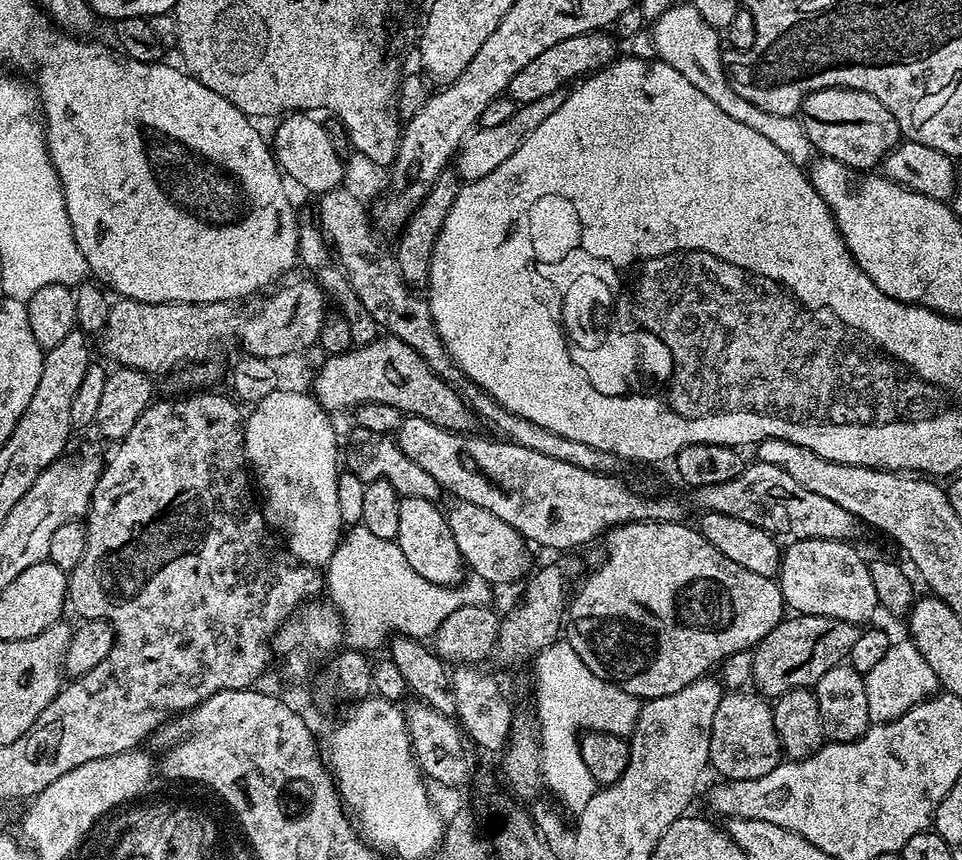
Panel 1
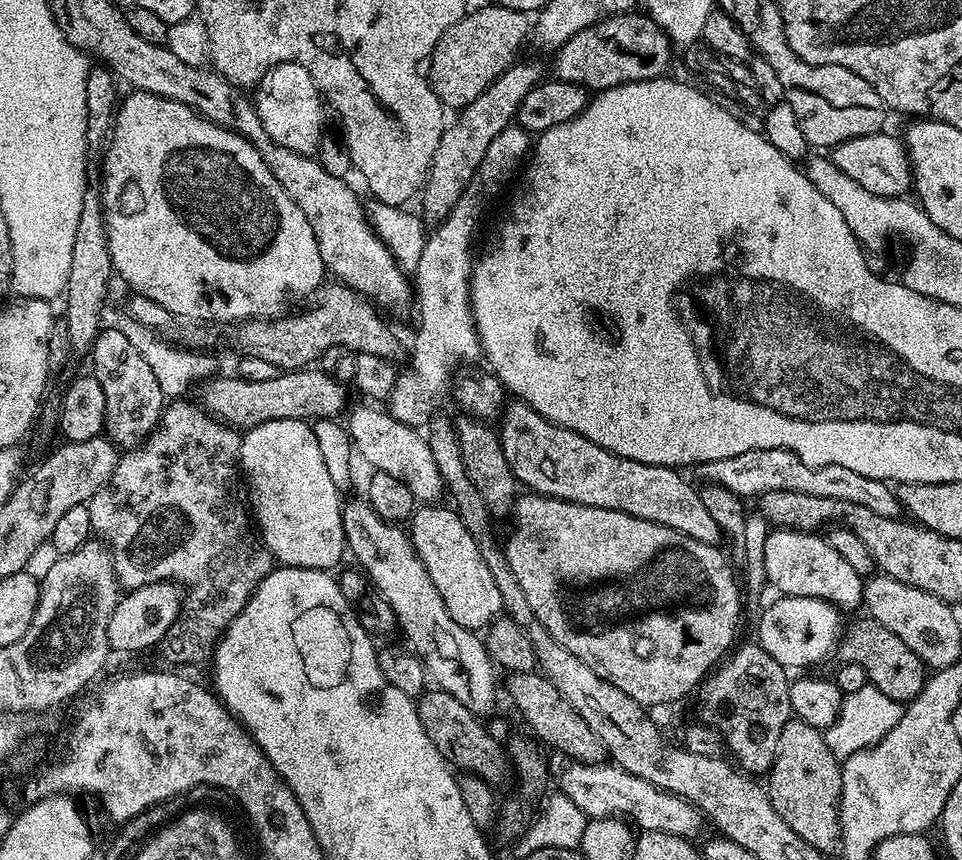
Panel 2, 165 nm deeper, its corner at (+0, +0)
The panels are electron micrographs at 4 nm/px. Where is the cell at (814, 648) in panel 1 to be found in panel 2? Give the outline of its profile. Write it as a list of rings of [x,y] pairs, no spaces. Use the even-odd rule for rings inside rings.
[[[863,618],[852,629],[850,627],[843,633],[838,644],[840,660],[862,666],[868,675],[868,682],[874,685],[888,698],[894,698],[901,702],[913,700],[920,693],[926,679],[926,665],[920,661],[918,654],[894,634],[886,626],[871,618]]]

